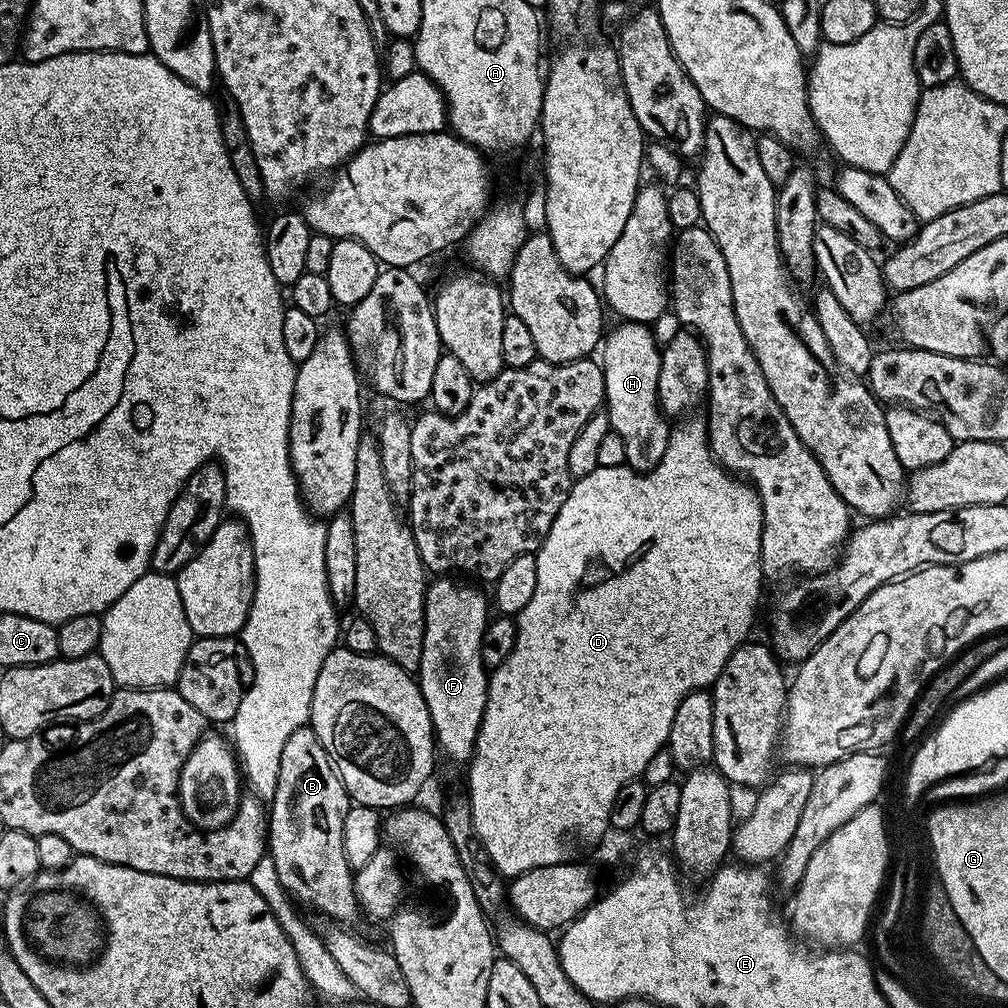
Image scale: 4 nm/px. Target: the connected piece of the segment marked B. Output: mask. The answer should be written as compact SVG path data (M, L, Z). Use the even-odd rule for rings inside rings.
M305 726L294 730L290 738L286 738L286 746L282 750L282 762L278 766L278 790L274 792L274 798L270 801L270 815L268 817L268 846L267 853L272 857L274 868L272 872L278 883L293 896L300 904L305 904L308 908L313 908L316 912L321 912L324 916L329 916L332 922L348 922L358 916L358 905L356 903L356 882L354 879L354 869L346 862L346 852L342 850L342 822L346 818L350 807L350 797L348 791L344 789L344 783L340 781L340 775L336 773L331 760L328 759L328 751L318 742L311 726Z

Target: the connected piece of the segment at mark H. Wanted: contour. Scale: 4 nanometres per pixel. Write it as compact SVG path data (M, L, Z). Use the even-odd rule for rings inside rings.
M620 322L616 329L607 333L606 339L602 344L602 367L604 370L604 404L608 414L608 422L611 431L622 438L626 445L626 464L636 472L648 472L658 462L662 462L662 454L666 454L668 445L668 433L670 424L662 415L659 396L658 378L661 345L658 343L655 331L647 324L634 324L631 322Z

